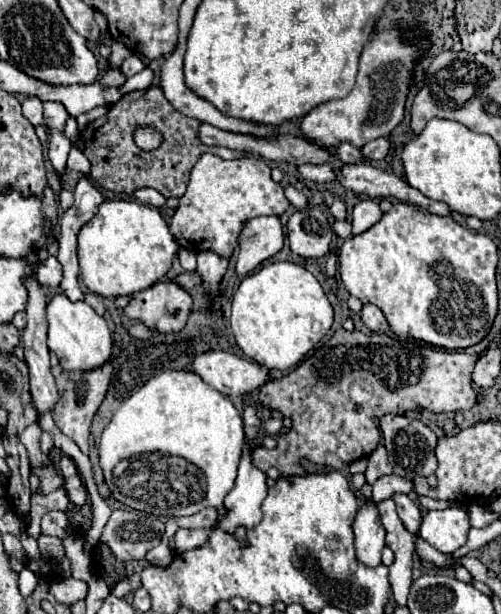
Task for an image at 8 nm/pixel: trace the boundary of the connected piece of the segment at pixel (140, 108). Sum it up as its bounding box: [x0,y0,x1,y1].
[82,87,246,197]

